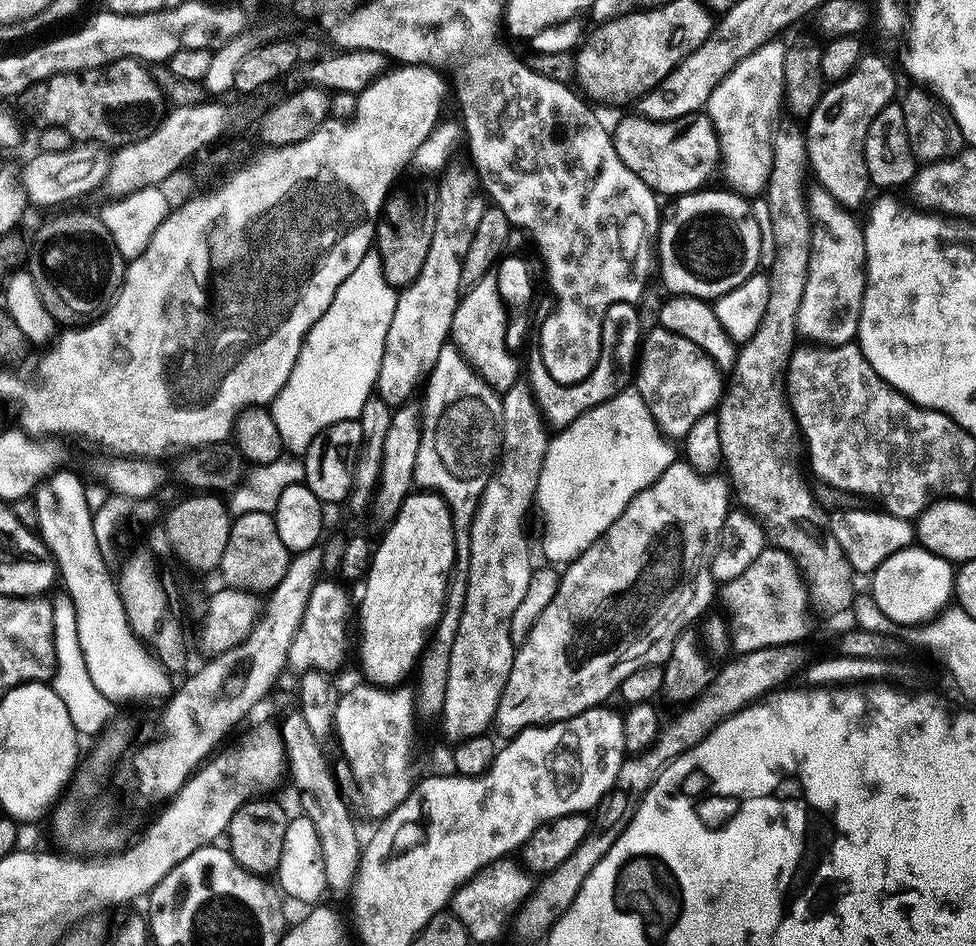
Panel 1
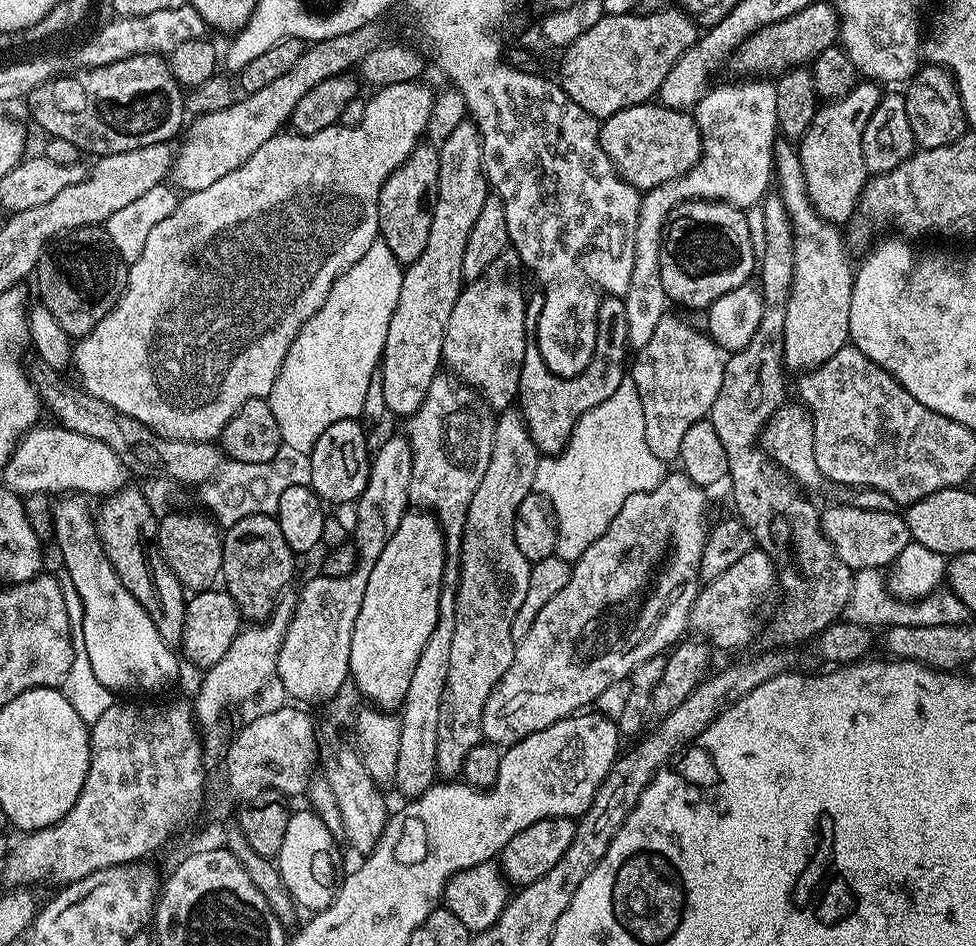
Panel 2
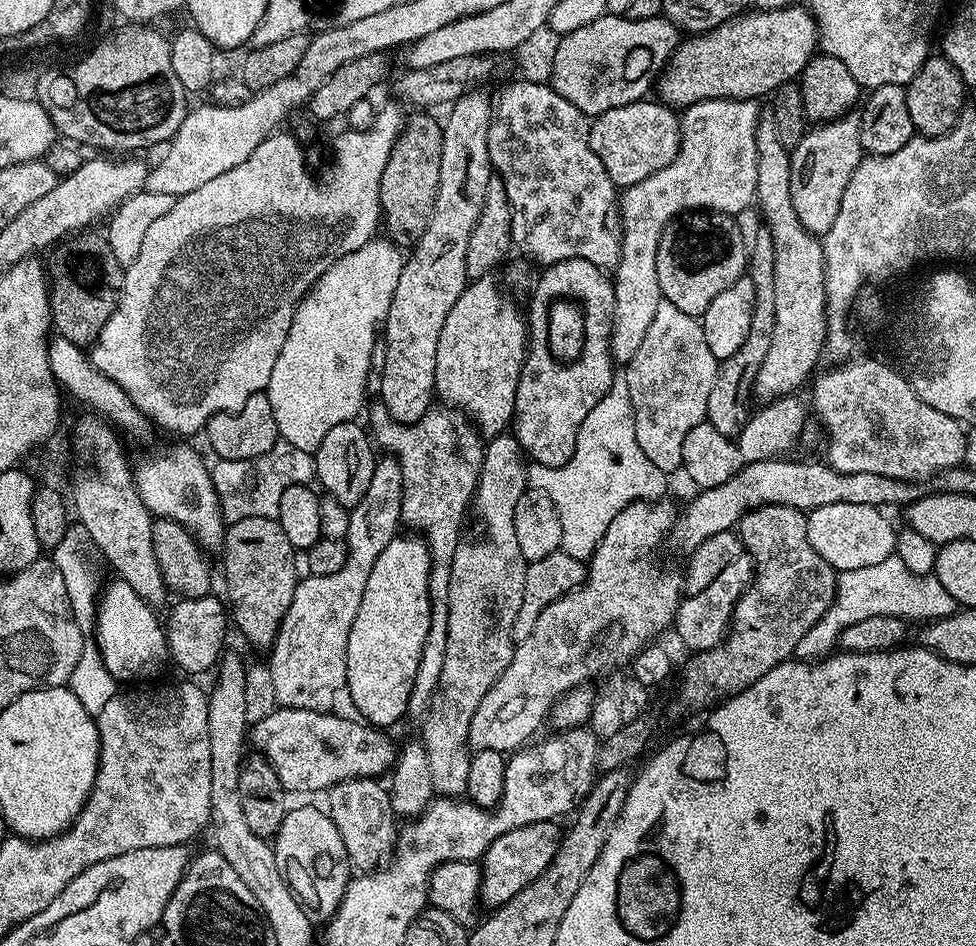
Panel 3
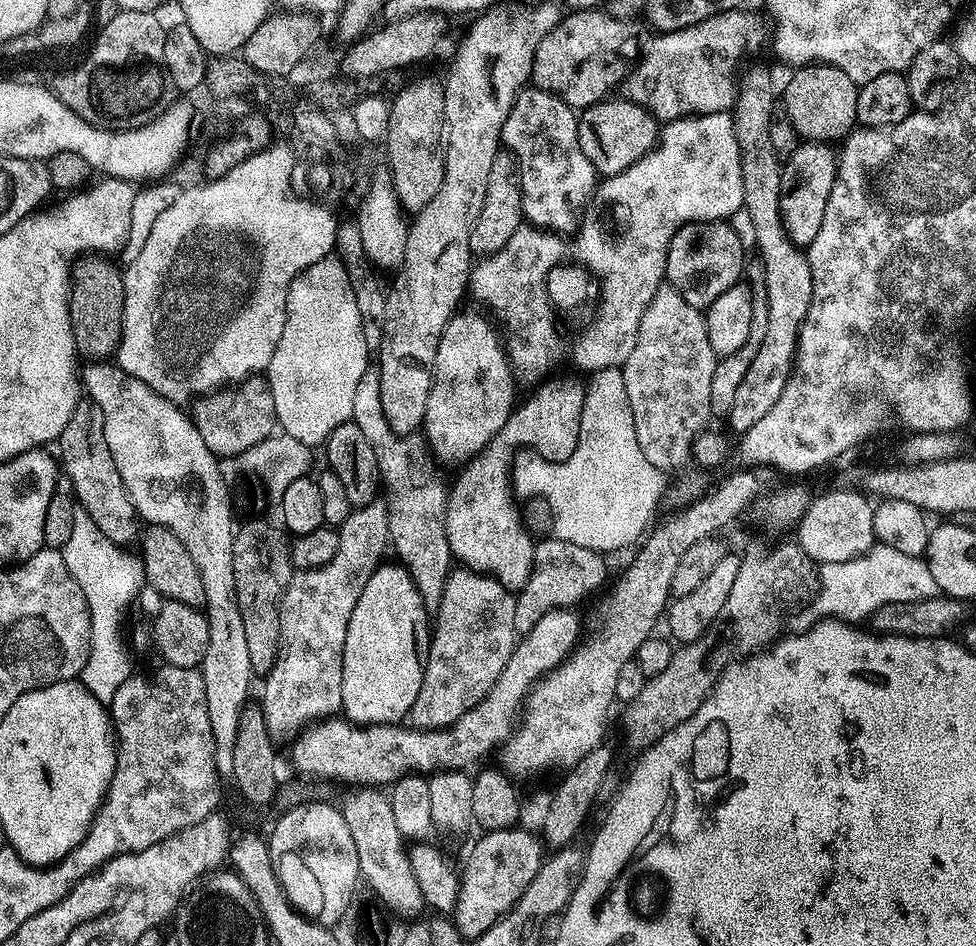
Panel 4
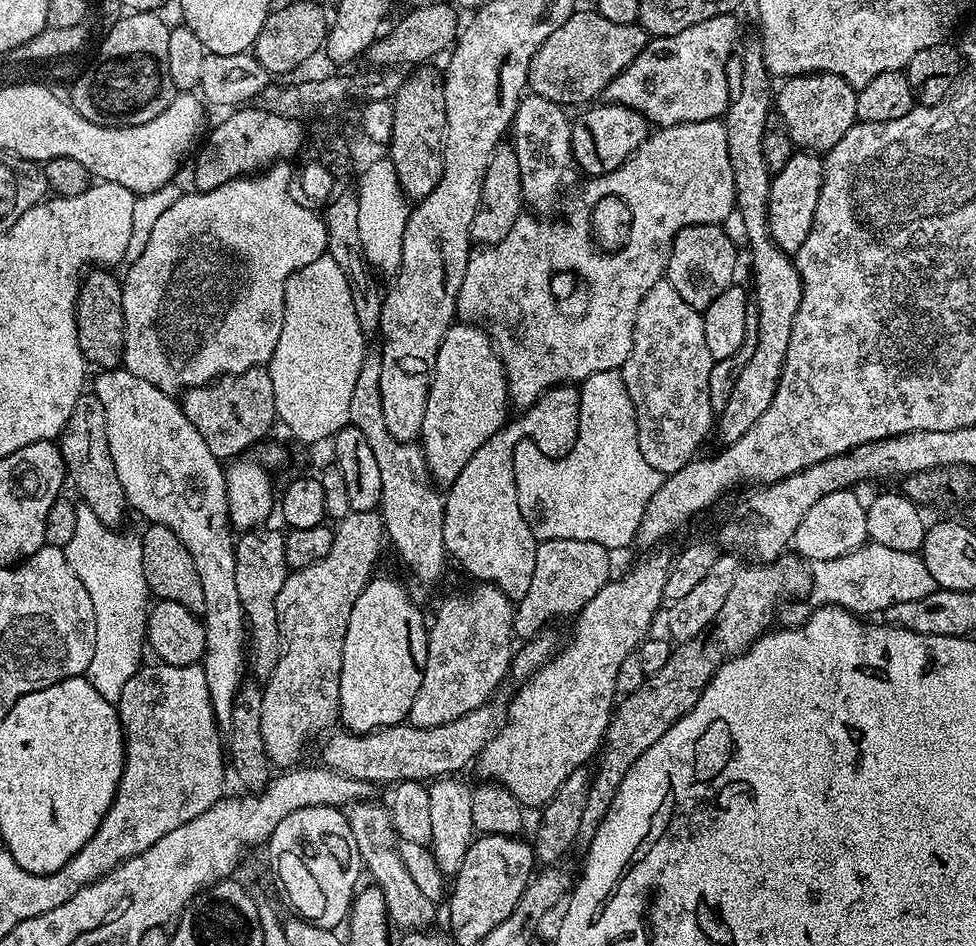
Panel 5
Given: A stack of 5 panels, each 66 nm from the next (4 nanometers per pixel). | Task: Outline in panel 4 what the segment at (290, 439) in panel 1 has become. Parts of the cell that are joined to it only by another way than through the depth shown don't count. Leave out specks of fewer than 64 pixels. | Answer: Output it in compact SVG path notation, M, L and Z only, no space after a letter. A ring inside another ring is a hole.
M333 254L325 260L314 262L314 266L310 266L305 272L300 272L296 275L288 291L286 326L282 326L282 338L278 338L278 350L274 350L274 358L270 358L270 366L266 370L266 379L274 398L277 425L279 425L284 434L311 446L323 445L328 436L334 434L334 430L338 430L338 426L351 421L352 411L354 410L354 390L358 390L358 382L362 382L362 374L369 371L370 368L370 364L368 364L370 355L366 350L366 341L362 332L362 319L359 318L358 302L355 300L357 289L354 285L352 286L352 280L348 277L348 269L350 269L349 265L339 255Z

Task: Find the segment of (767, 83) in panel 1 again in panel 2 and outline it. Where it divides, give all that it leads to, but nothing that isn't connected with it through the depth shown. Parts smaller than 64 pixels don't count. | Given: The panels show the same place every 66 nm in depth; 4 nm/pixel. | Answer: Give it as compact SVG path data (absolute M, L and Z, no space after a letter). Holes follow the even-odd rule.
M752 78L747 82L740 83L744 84L724 84L721 88L713 87L705 92L703 98L696 104L694 115L696 125L700 127L700 160L694 167L677 180L671 180L662 186L654 186L643 193L634 240L634 262L636 265L634 266L634 274L630 278L628 292L622 298L626 310L627 347L629 349L639 350L642 346L646 346L646 342L650 342L650 338L654 335L654 329L658 326L658 322L662 322L662 318L666 314L667 308L664 307L669 307L670 304L668 295L665 294L662 286L660 243L664 237L665 223L671 217L677 204L685 204L687 200L721 200L736 208L747 210L759 205L771 187L774 178L772 148L778 138L775 83L764 78Z

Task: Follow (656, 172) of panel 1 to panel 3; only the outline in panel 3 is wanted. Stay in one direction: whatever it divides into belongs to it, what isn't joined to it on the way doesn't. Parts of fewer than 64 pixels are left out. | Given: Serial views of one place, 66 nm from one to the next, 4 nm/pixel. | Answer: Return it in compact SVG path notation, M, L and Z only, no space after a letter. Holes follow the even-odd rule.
M645 98L626 106L614 106L614 110L606 110L589 123L590 150L602 158L602 166L606 166L606 174L610 174L617 189L629 188L642 178L670 166L670 162L680 153L680 116L669 105L653 100Z

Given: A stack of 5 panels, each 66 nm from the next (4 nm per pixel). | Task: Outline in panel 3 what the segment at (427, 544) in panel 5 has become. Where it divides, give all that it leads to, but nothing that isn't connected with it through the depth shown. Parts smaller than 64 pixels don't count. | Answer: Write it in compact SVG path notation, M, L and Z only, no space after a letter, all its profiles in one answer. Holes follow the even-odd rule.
M379 402L367 405L368 424L375 443L384 447L385 453L395 456L402 470L402 508L400 510L401 521L408 524L413 533L419 534L428 543L428 553L432 555L432 573L430 574L430 634L426 634L426 642L422 646L422 658L418 662L418 674L414 674L414 686L410 690L410 702L407 715L423 717L427 713L432 695L440 686L442 676L442 661L446 658L446 634L450 612L450 565L454 558L454 550L460 545L462 533L460 527L464 524L464 511L469 511L476 495L476 485L480 482L480 471L484 461L485 441L475 424L464 415L463 411L447 406L433 406L428 413L418 422L413 424L399 424L392 420L386 410L386 406Z

